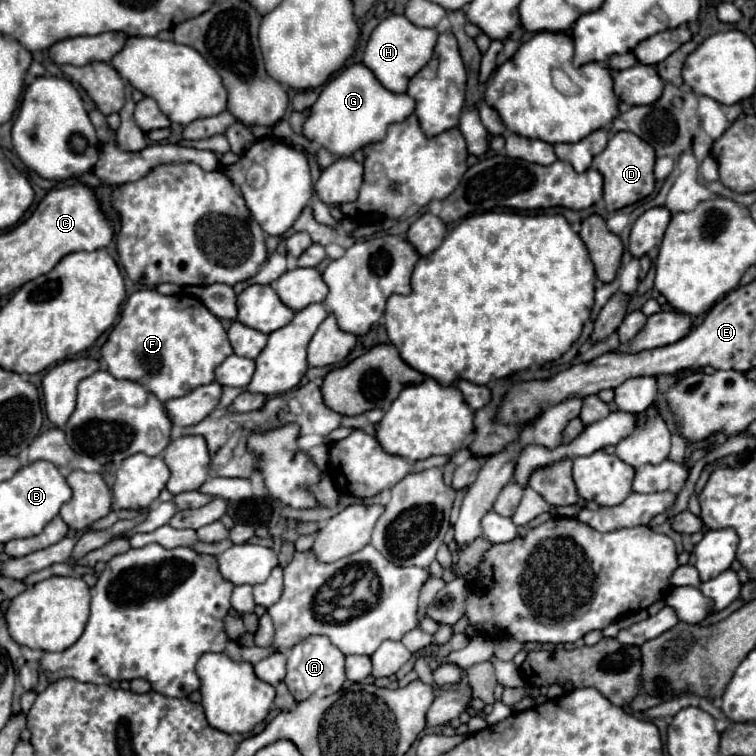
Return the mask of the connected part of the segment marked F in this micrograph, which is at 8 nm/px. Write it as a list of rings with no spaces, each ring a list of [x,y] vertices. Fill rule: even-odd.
[[[142,289],[128,297],[122,317],[100,353],[104,367],[116,379],[136,381],[164,403],[212,383],[214,369],[234,351],[220,319],[200,299],[184,293],[162,295],[156,289]]]

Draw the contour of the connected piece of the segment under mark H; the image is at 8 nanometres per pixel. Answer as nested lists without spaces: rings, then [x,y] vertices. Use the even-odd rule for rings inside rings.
[[[388,15],[372,31],[366,51],[364,51],[364,57],[362,57],[362,63],[376,75],[376,79],[380,79],[380,83],[388,91],[406,93],[408,79],[414,77],[416,71],[420,71],[432,57],[436,37],[438,37],[436,29],[416,27],[404,15]]]

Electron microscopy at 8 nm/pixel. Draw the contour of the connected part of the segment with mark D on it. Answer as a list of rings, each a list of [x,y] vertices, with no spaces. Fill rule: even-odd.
[[[618,131],[608,141],[608,147],[594,157],[592,169],[600,171],[604,177],[604,201],[610,213],[626,205],[632,205],[654,191],[654,173],[652,173],[654,161],[656,155],[652,147],[648,147],[648,143],[644,143],[640,137],[632,135],[630,131]]]

